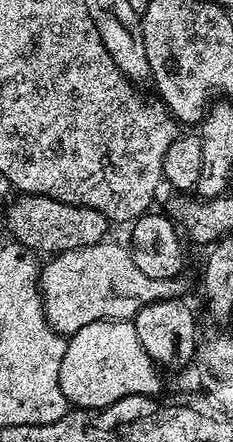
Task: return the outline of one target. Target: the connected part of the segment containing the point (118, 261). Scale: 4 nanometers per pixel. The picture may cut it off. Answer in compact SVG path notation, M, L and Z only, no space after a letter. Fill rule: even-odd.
M106 239L93 246L69 250L61 254L54 254L49 264L42 266L39 271L39 290L41 304L45 310L45 320L59 332L69 337L83 329L85 325L99 321L131 321L144 305L154 304L155 301L182 298L189 285L186 276L175 278L153 278L142 273L134 261L128 246L111 243Z

